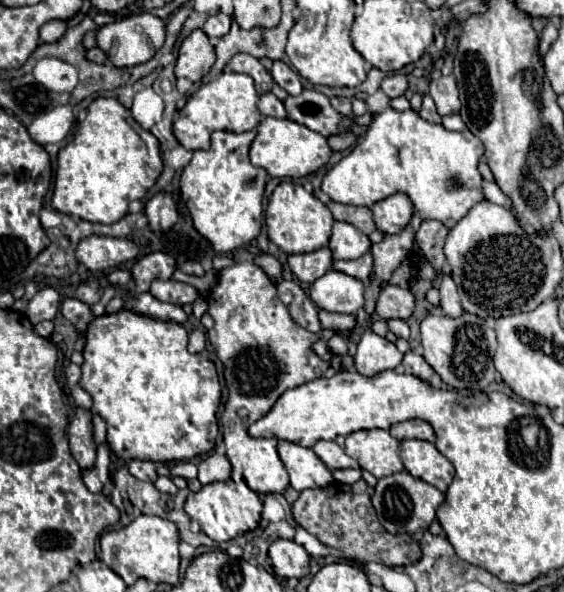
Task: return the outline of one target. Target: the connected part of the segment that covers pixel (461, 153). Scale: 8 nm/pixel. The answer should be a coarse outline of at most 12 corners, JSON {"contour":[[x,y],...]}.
{"contour":[[413,110],[375,116],[325,174],[333,202],[395,192],[453,228],[485,200],[483,144]]}

